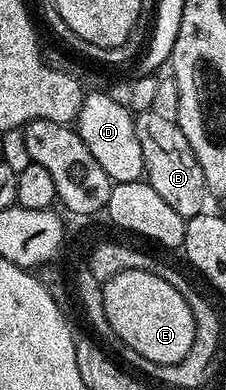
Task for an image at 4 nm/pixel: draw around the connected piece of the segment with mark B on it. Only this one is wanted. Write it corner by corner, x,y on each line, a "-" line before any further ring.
142,110
135,115
138,140
142,144
142,160
144,161
144,178
178,212
184,219
193,218
205,213
204,197
209,197
210,191
202,164
198,164
198,156
194,156
194,148
190,148
190,140
182,132
178,123
165,120
158,112

